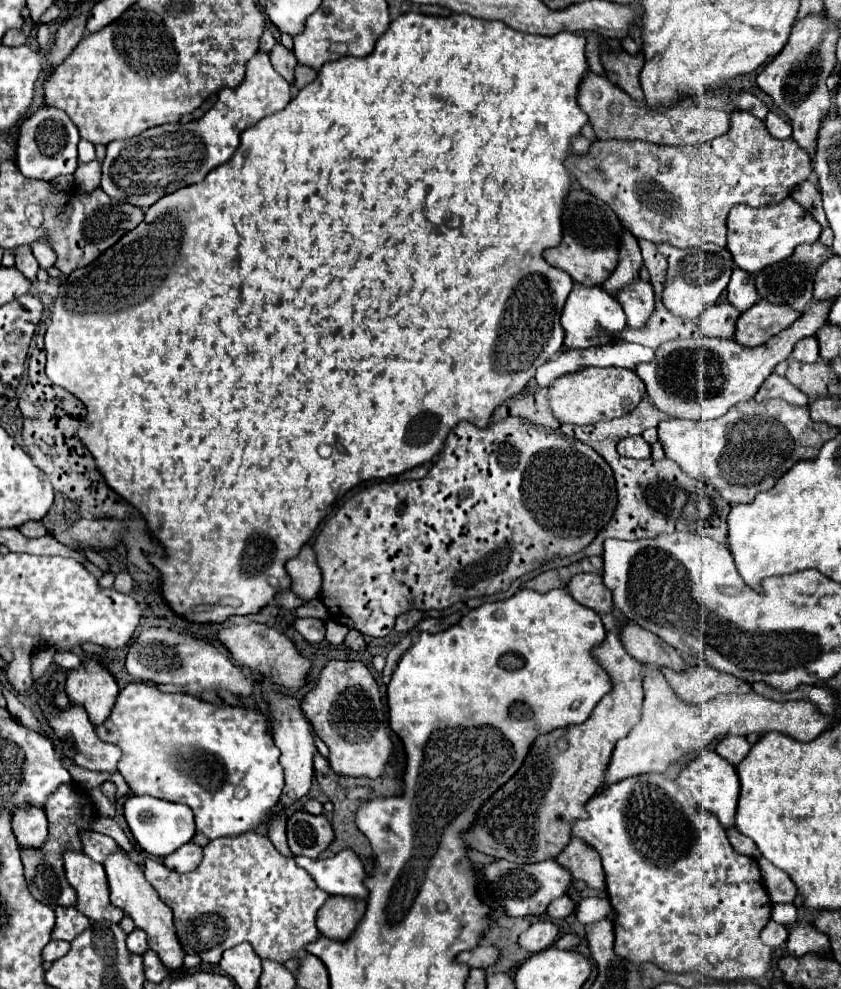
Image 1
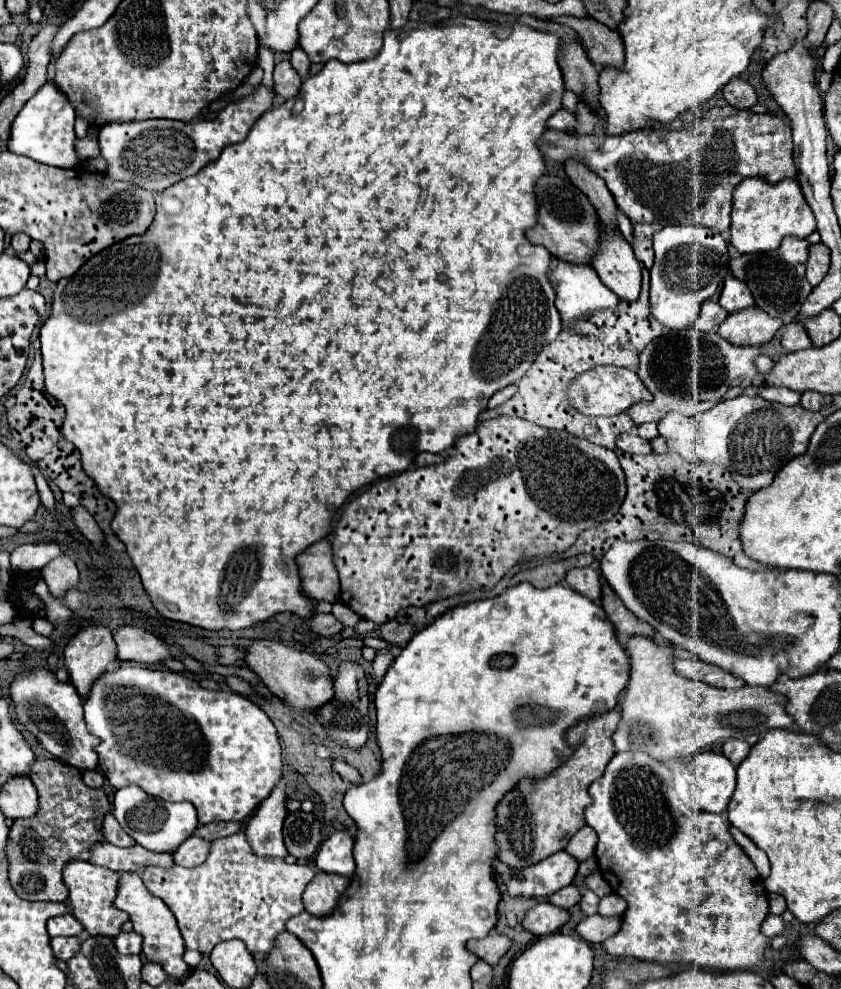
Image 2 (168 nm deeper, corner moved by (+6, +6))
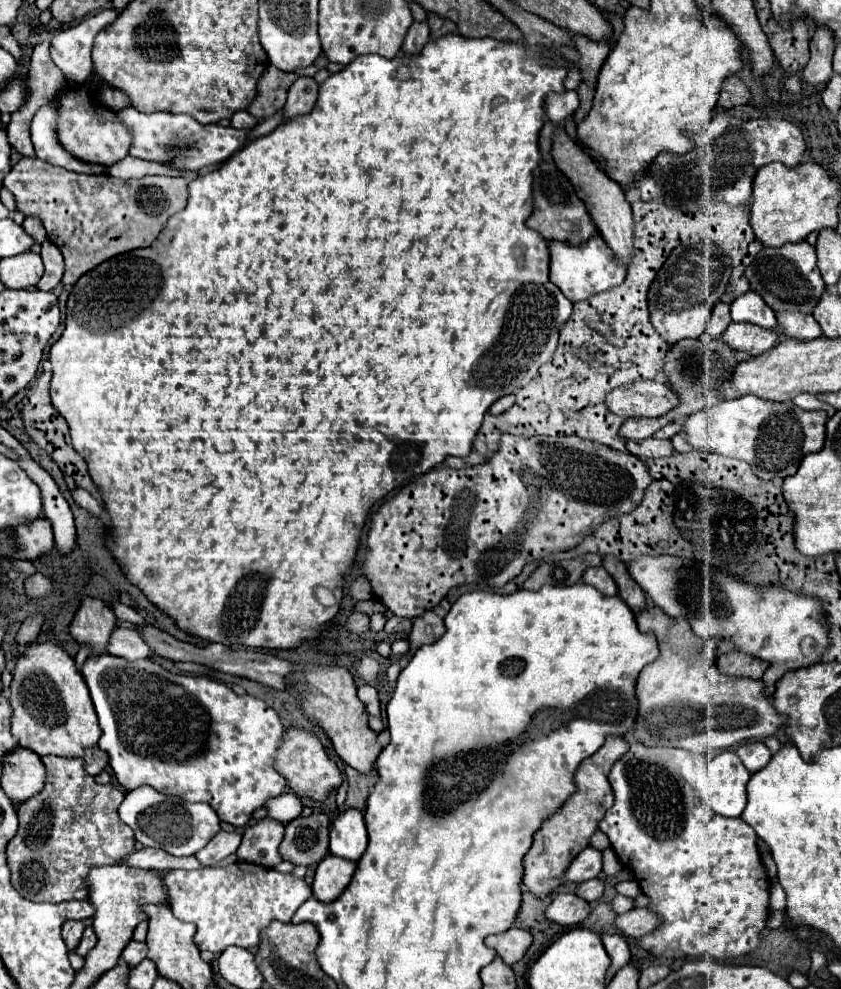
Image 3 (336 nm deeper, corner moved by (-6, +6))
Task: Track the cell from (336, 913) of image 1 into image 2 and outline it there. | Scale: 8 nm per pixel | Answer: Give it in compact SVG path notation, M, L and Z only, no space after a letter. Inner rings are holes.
M319 870L313 882L309 882L309 886L303 892L305 910L313 916L329 914L337 906L337 900L349 886L349 882L349 878L341 878L337 874L321 874Z

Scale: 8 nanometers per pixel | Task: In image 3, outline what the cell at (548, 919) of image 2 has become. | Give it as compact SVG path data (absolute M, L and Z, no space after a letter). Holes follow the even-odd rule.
M557 894L545 910L545 916L559 926L575 926L587 918L585 908L589 914L589 904L575 894Z

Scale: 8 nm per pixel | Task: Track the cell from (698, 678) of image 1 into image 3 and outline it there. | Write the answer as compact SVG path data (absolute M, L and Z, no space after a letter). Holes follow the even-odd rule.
M729 652L729 654L721 654L717 658L717 668L725 676L761 680L763 672L767 670L767 664L765 664L765 660L757 660L753 656L741 654L741 652Z

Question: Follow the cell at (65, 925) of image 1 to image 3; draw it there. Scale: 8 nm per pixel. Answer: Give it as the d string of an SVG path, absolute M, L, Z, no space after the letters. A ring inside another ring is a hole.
M67 920L65 924L63 924L63 940L65 940L65 944L67 944L67 948L69 950L75 950L75 946L77 946L77 942L81 940L81 934L83 934L83 930L85 930L85 922L83 920Z

